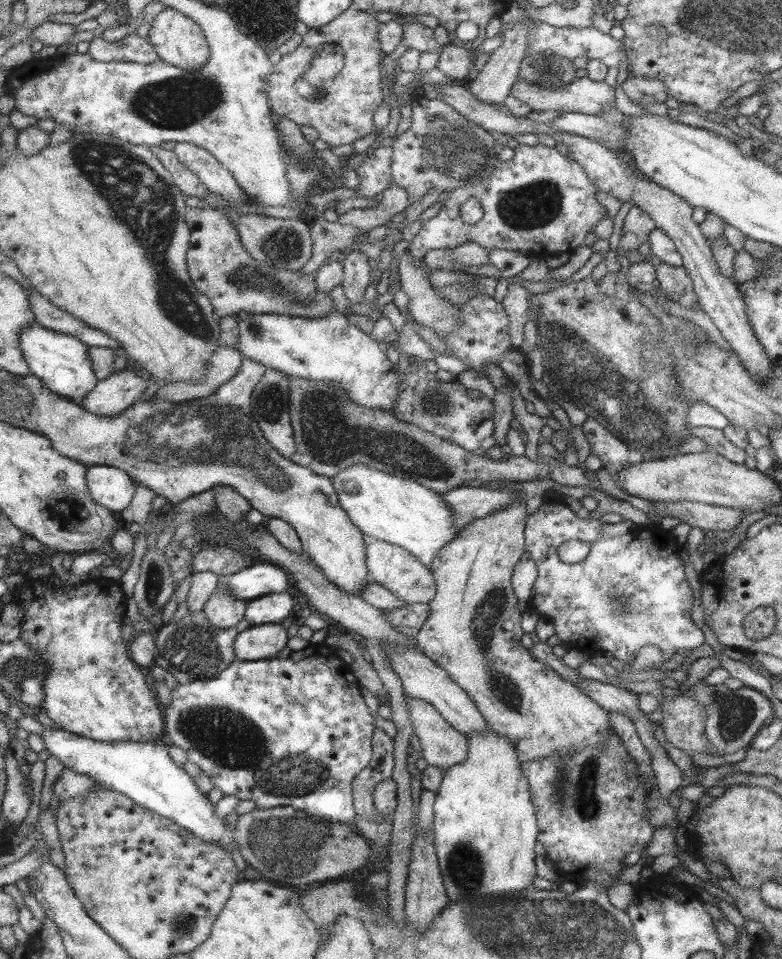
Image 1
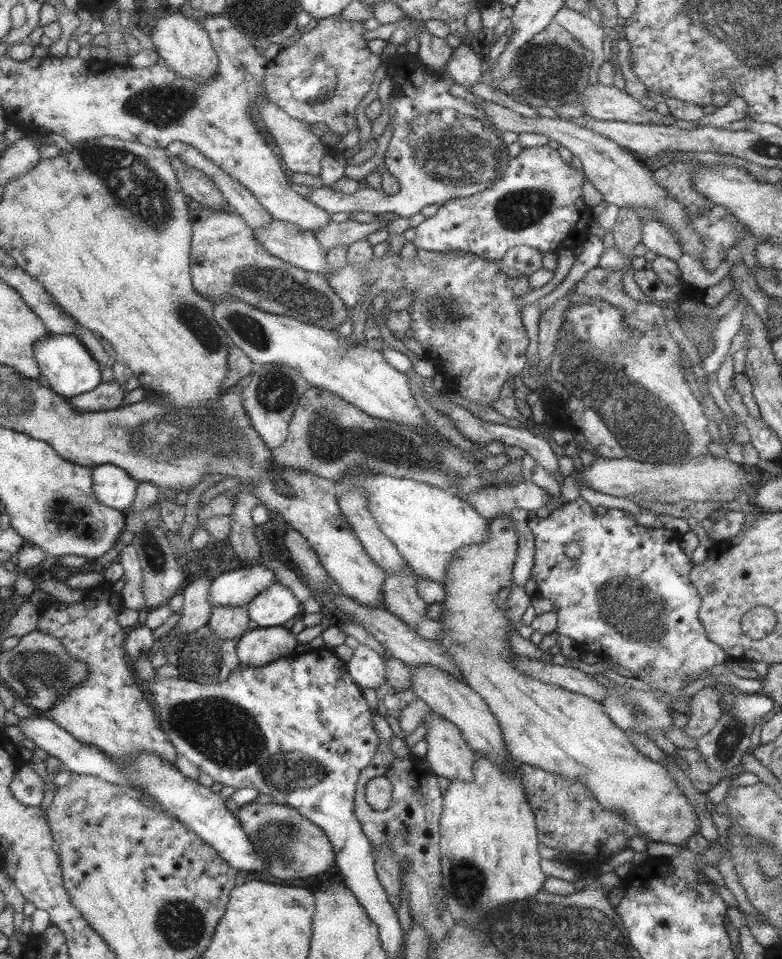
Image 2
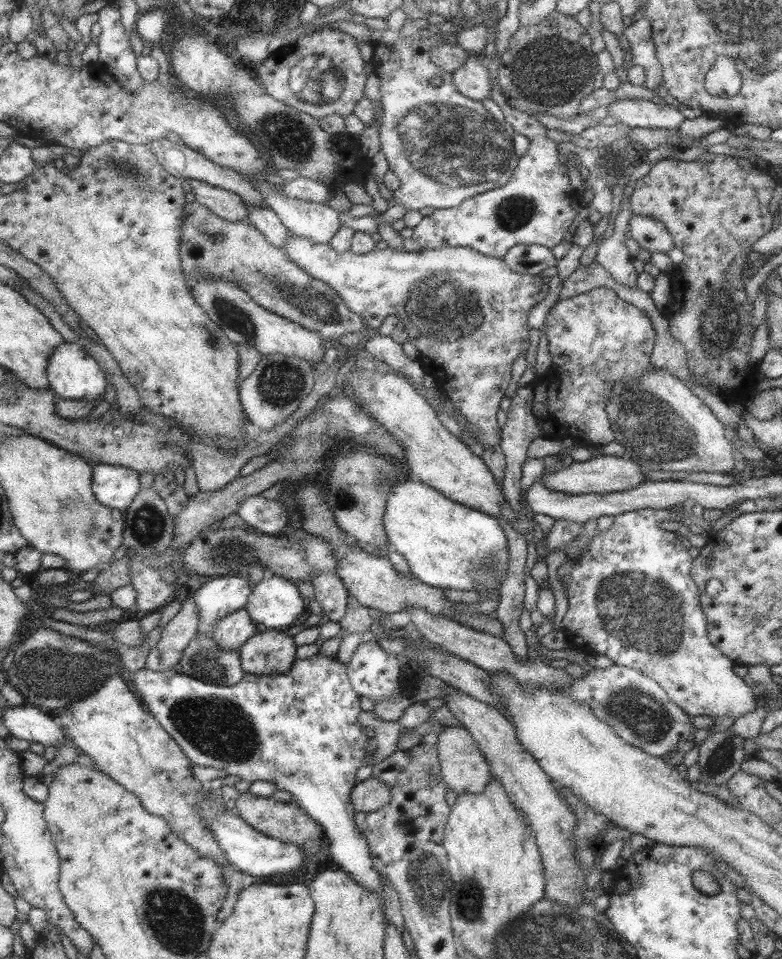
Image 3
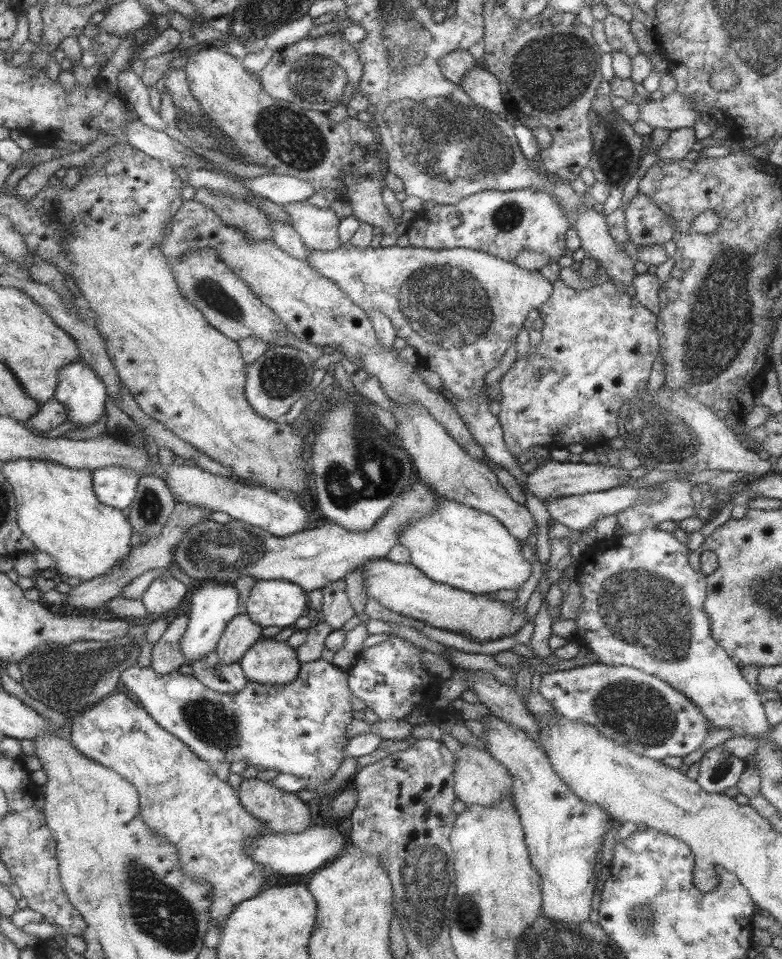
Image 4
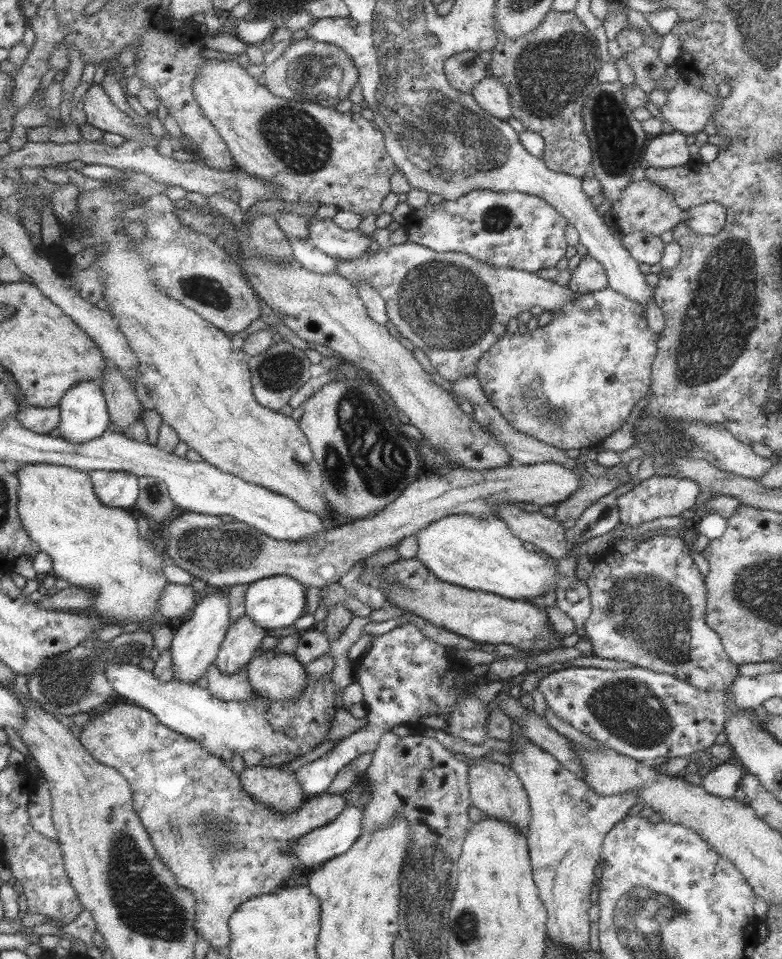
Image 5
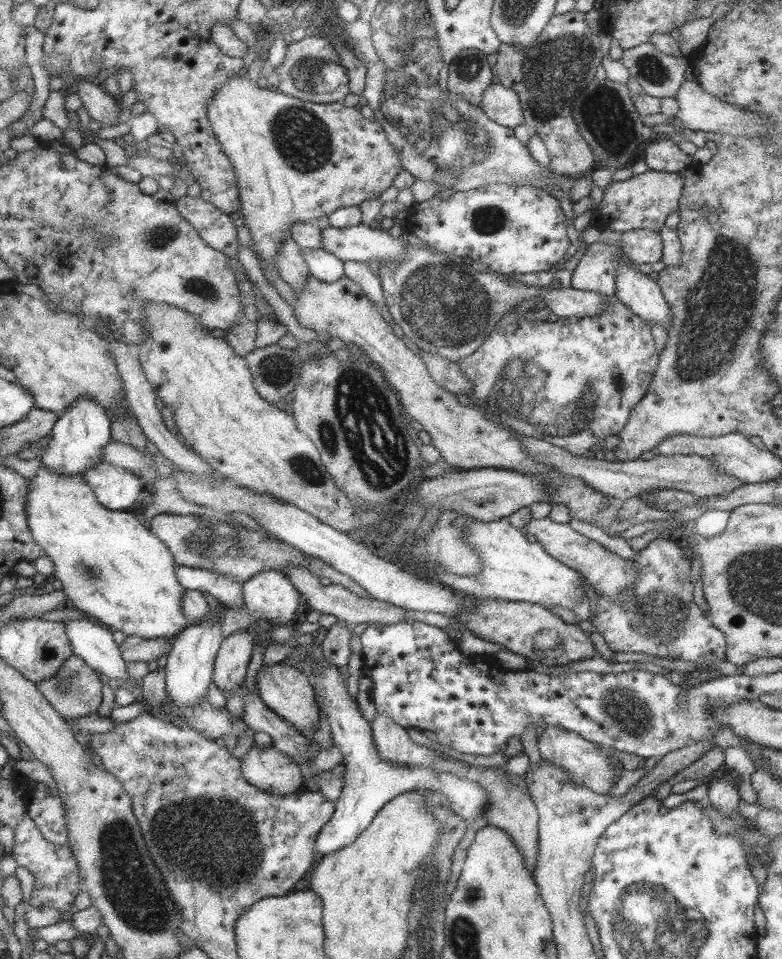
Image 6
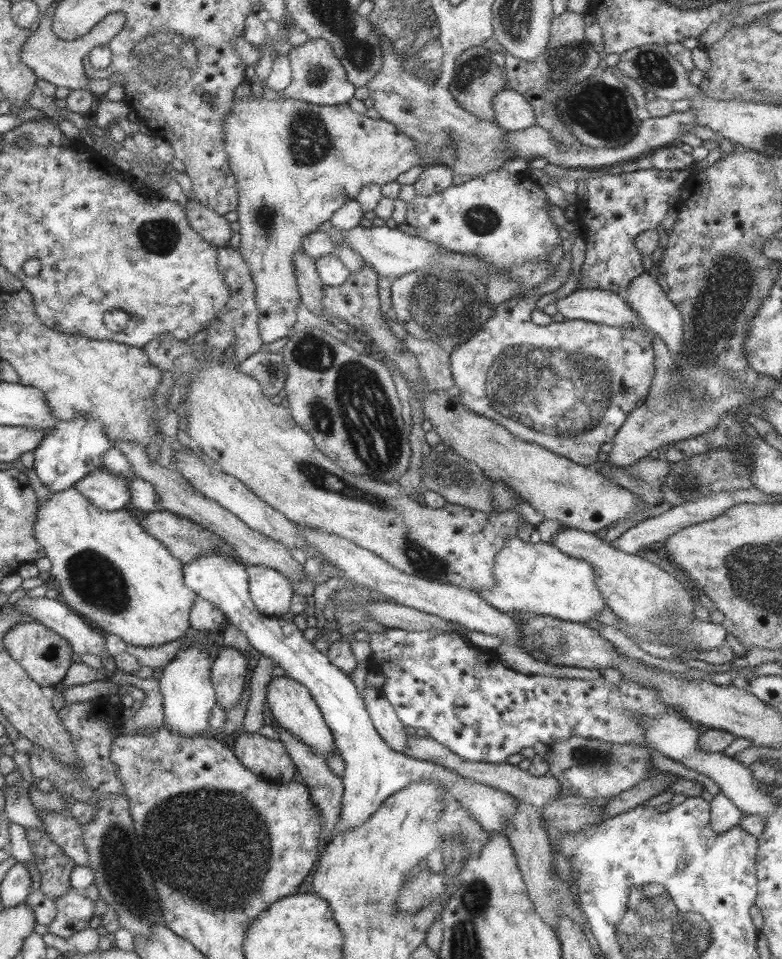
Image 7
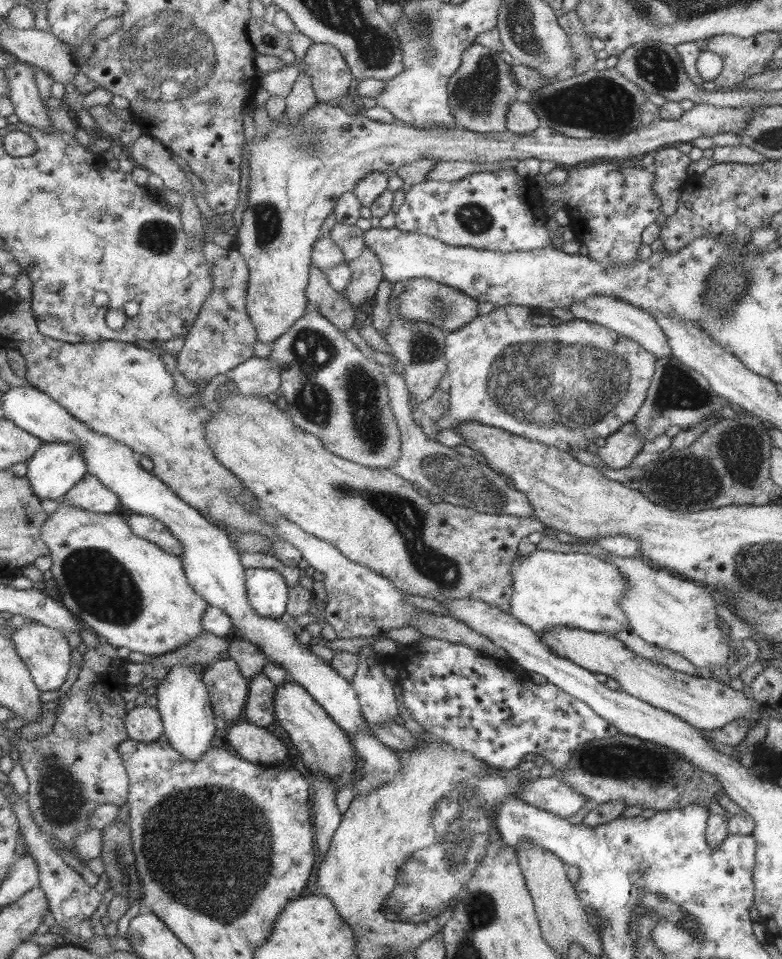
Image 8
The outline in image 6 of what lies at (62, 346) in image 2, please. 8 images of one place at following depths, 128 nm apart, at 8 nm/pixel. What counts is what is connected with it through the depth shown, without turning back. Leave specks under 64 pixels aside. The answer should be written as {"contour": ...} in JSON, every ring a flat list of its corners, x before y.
{"contour":[[79,398,69,410,60,415,46,450,39,454,43,467,53,474,79,476,99,466,105,462,102,452,112,440,112,424,112,417,99,402,91,398]]}

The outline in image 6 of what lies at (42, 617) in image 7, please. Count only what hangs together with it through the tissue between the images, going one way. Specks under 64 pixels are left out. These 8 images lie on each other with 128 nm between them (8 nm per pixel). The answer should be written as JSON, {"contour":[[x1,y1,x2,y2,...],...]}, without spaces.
{"contour":[[94,620,65,621,67,632,76,655,110,680,119,685,129,682,127,661,122,650,113,640,113,631]]}

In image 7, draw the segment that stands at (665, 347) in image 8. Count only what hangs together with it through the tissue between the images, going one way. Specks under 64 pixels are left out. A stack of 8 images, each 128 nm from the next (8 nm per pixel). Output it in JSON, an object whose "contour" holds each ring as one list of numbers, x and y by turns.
{"contour":[[577,289,556,300,556,308,567,320,582,320,621,328,641,327,649,331,630,309,625,296,603,289]]}

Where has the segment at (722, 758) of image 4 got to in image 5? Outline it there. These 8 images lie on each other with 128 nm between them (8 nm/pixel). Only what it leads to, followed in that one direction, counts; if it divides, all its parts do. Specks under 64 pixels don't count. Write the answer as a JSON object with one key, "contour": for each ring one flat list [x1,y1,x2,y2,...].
{"contour":[[727,760,702,776,700,785,710,794,723,798,733,798,739,781,744,774,743,766,736,760]]}

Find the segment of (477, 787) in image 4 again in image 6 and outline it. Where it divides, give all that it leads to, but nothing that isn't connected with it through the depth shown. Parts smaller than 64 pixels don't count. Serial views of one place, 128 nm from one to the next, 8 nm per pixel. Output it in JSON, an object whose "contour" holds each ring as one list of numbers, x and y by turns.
{"contour":[[477,769,472,777,486,791,486,808,482,816,487,824,498,827,499,830,506,831,510,835,533,875,532,870,538,854,538,811,534,801,527,792,520,789,519,785,512,783,502,770]]}

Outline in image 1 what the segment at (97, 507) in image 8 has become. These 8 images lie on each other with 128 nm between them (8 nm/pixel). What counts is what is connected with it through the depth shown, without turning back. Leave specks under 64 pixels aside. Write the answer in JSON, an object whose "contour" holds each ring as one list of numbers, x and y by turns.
{"contour":[[91,466,87,474,93,498,119,514,129,508,135,498,137,484,125,470,113,466]]}

